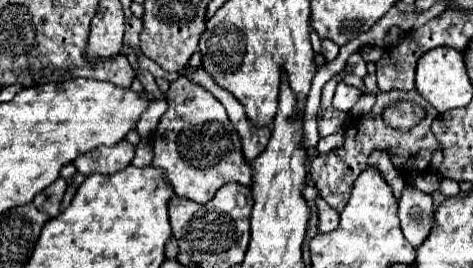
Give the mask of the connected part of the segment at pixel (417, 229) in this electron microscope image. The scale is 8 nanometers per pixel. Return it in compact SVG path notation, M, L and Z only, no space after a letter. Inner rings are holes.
M405 188L399 200L399 220L411 246L419 246L433 226L433 198L421 190Z

